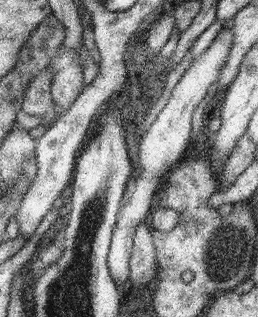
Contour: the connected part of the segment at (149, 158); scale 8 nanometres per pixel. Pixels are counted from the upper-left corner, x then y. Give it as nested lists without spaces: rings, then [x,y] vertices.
[[[222,27],[215,34],[213,42],[205,48],[205,52],[201,56],[197,56],[189,64],[187,70],[183,72],[182,77],[179,78],[170,92],[167,103],[158,113],[151,126],[149,126],[149,129],[140,136],[139,145],[137,146],[137,159],[134,162],[139,175],[137,175],[137,178],[133,178],[135,179],[135,189],[133,189],[129,201],[121,205],[106,258],[109,275],[113,277],[113,283],[115,283],[115,286],[120,291],[123,290],[123,282],[129,276],[128,260],[132,251],[131,241],[133,230],[135,230],[135,226],[139,222],[144,220],[149,207],[153,206],[154,195],[158,190],[159,182],[161,182],[163,176],[169,172],[169,168],[173,164],[176,164],[182,158],[183,150],[185,150],[188,144],[190,135],[191,112],[205,98],[205,94],[207,94],[210,86],[216,84],[219,69],[225,63],[227,53],[229,53],[231,39],[233,39],[231,28]]]

